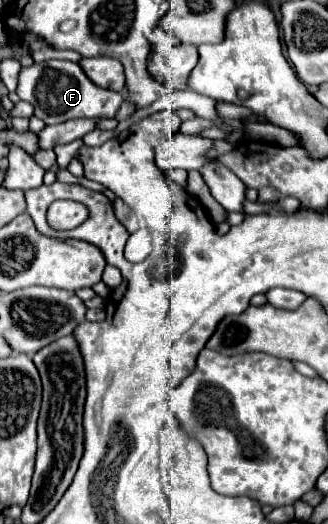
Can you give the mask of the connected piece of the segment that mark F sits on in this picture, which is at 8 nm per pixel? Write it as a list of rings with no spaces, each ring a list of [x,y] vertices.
[[[47,60],[41,64],[33,64],[31,68],[21,68],[17,94],[23,102],[29,102],[35,108],[35,116],[45,124],[59,124],[73,118],[115,118],[121,104],[123,94],[99,88],[93,84],[79,64],[69,60]]]

